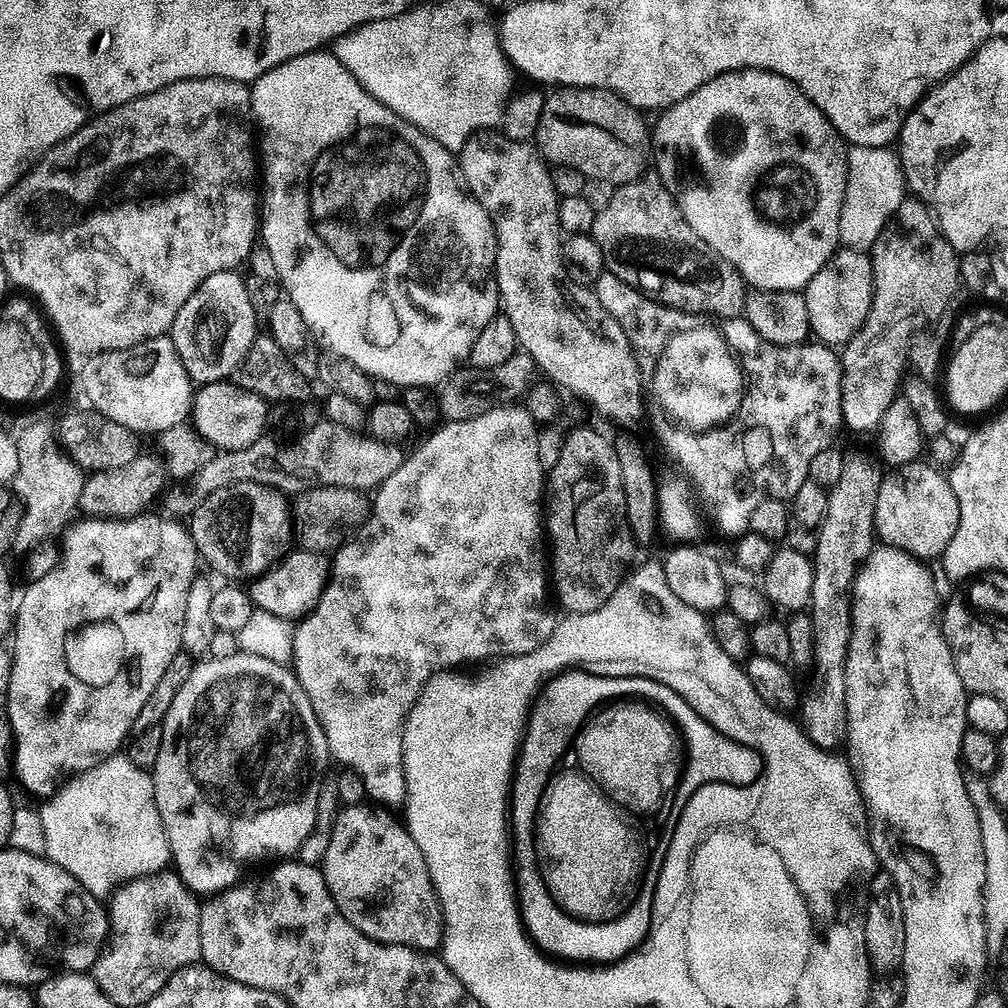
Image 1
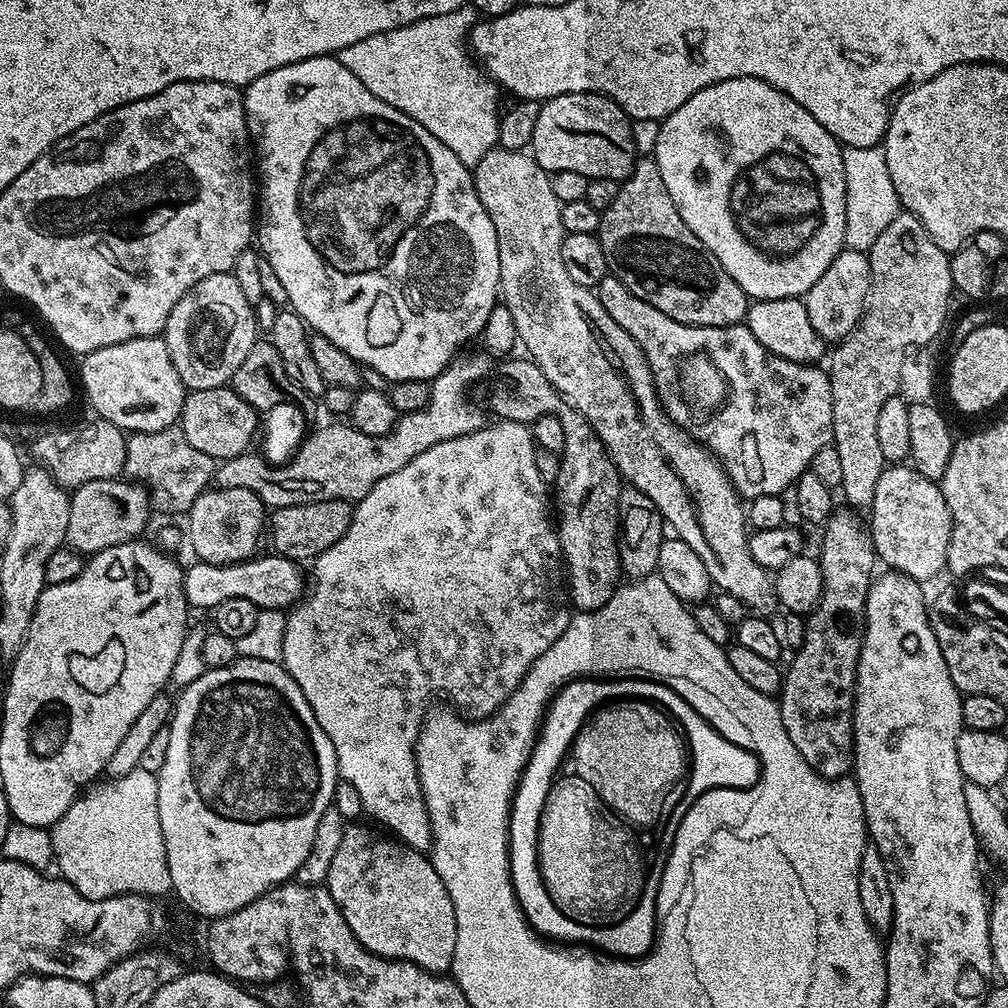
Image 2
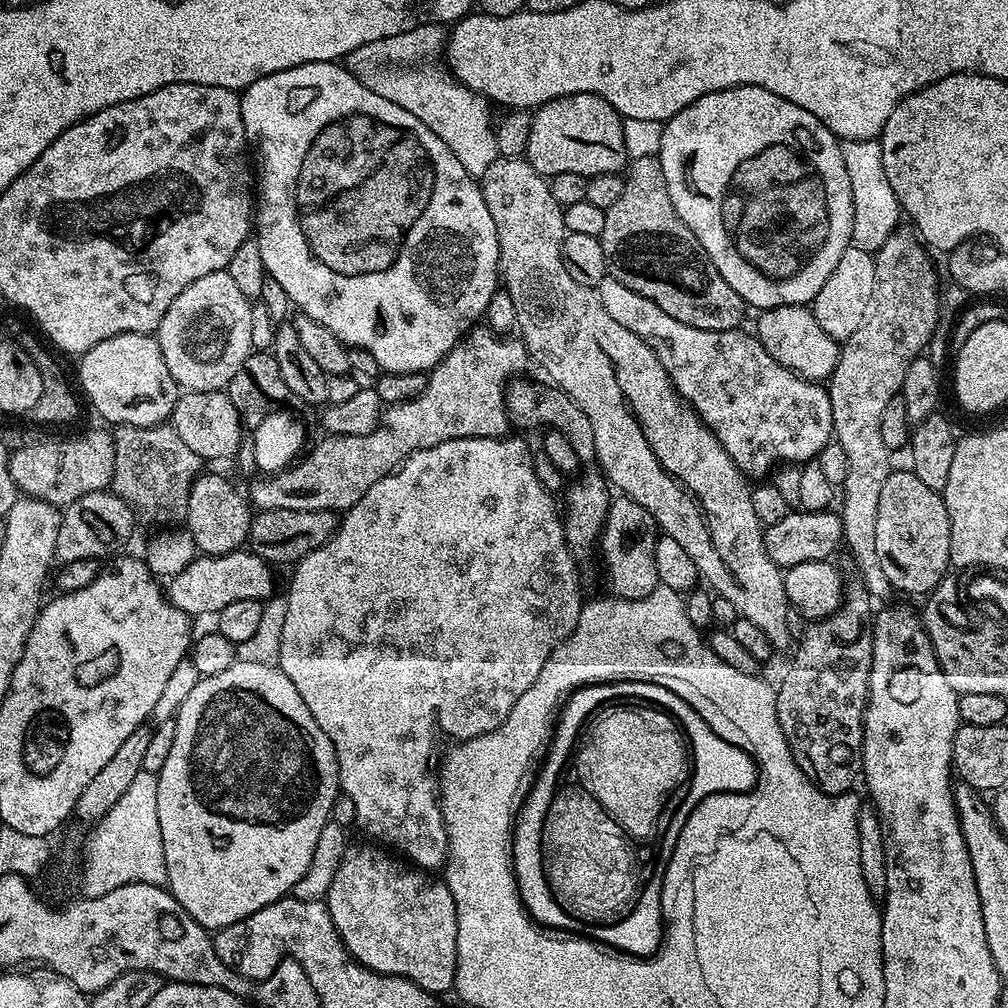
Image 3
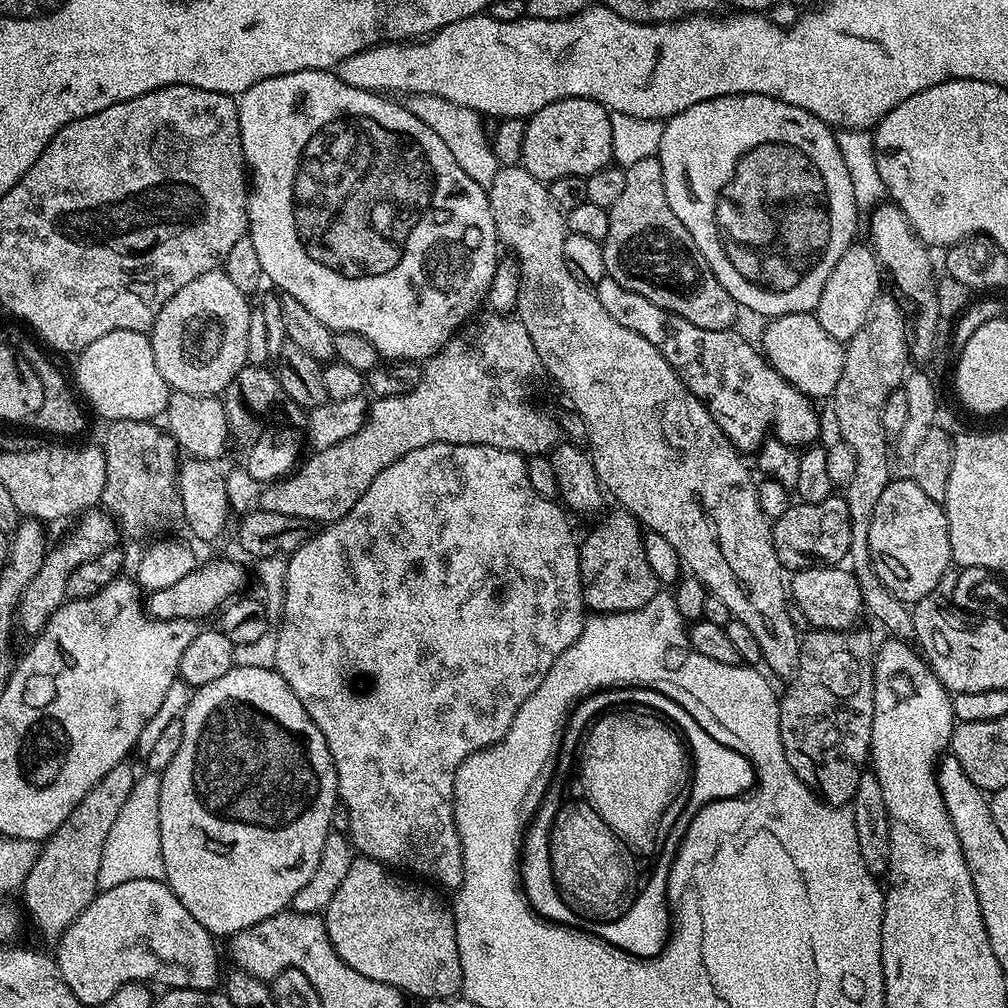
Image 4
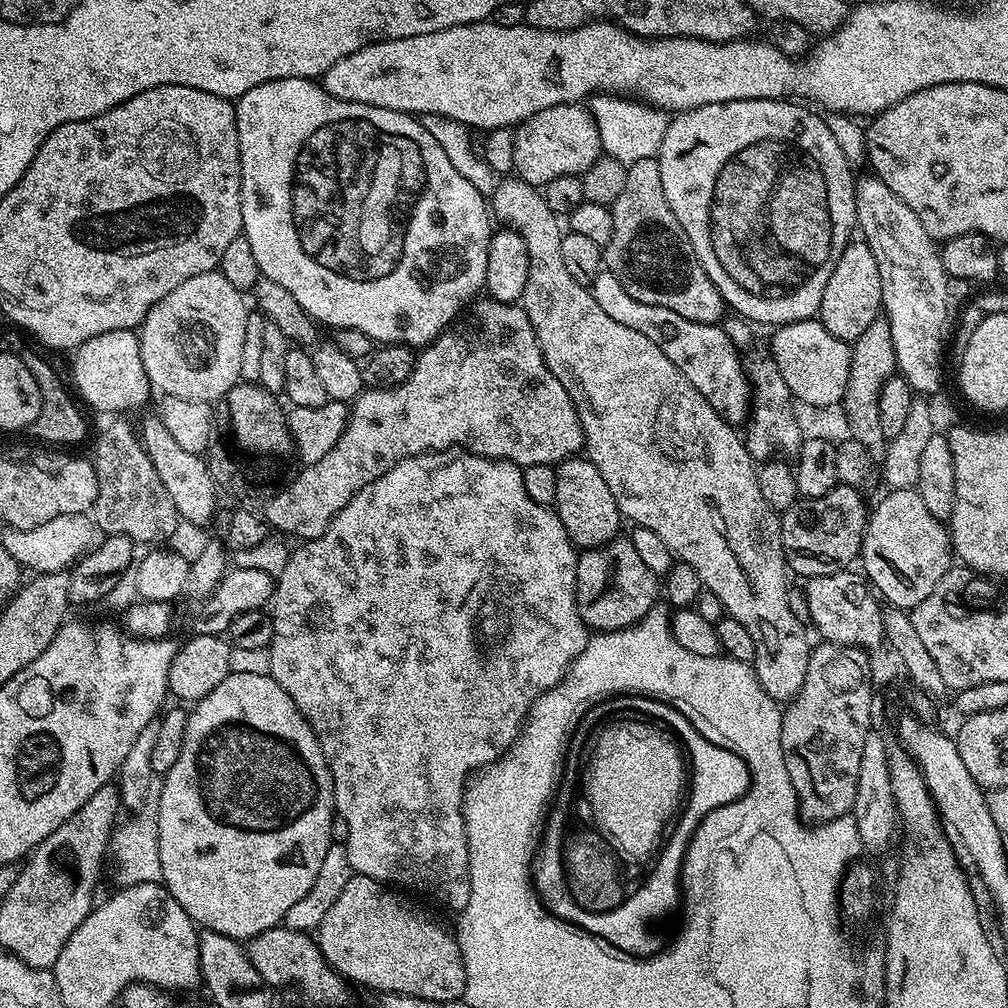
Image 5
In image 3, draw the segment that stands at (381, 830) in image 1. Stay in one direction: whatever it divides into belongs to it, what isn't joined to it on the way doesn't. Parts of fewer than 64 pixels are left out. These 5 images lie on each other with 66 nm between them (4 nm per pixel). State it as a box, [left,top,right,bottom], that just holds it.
[326,842,459,994]

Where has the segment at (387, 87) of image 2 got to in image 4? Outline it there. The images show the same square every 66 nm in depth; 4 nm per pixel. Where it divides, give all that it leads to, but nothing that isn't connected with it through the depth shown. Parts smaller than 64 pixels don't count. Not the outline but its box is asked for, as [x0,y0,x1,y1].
[406,95,502,186]

